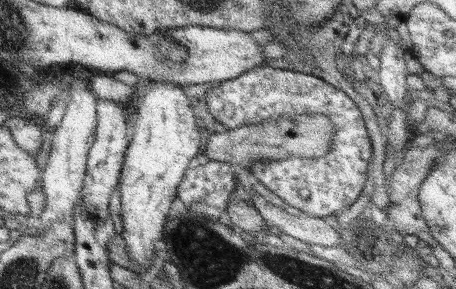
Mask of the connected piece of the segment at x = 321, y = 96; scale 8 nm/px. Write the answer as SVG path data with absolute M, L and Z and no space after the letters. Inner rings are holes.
M258 66L234 79L218 82L217 86L213 86L206 92L204 99L208 111L227 130L273 120L282 114L289 116L292 114L303 116L320 114L330 120L335 132L329 150L322 157L316 159L284 158L278 161L262 159L248 168L248 173L252 174L267 190L270 190L270 193L287 203L292 212L318 218L330 216L341 209L347 209L368 189L369 177L366 174L370 166L371 147L360 112L356 104L344 92L334 88L322 78L302 72L302 70L297 72L290 69Z

